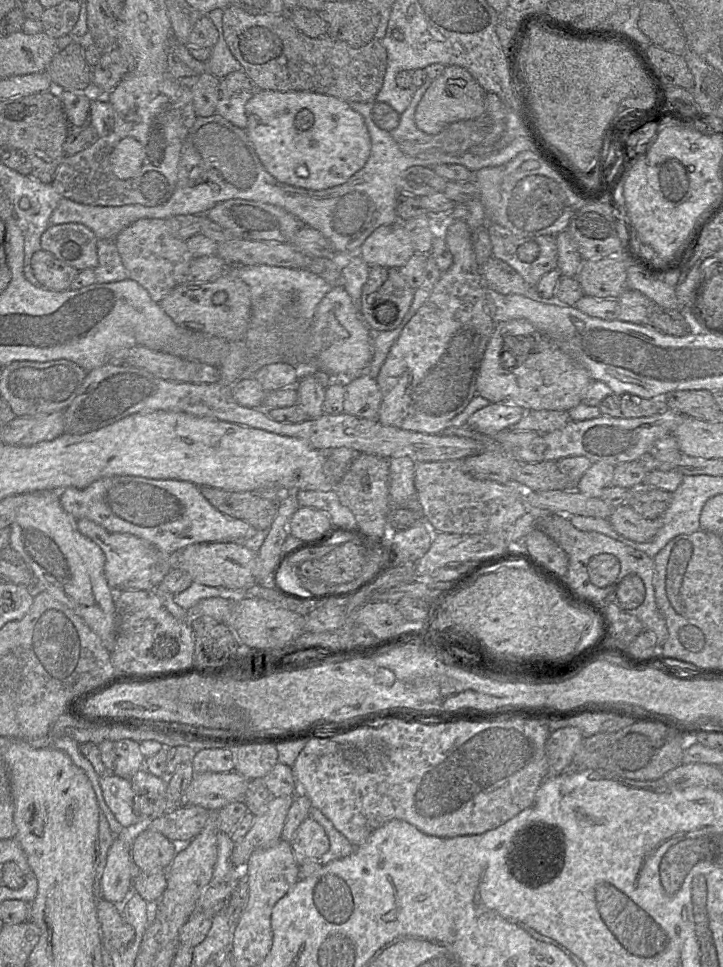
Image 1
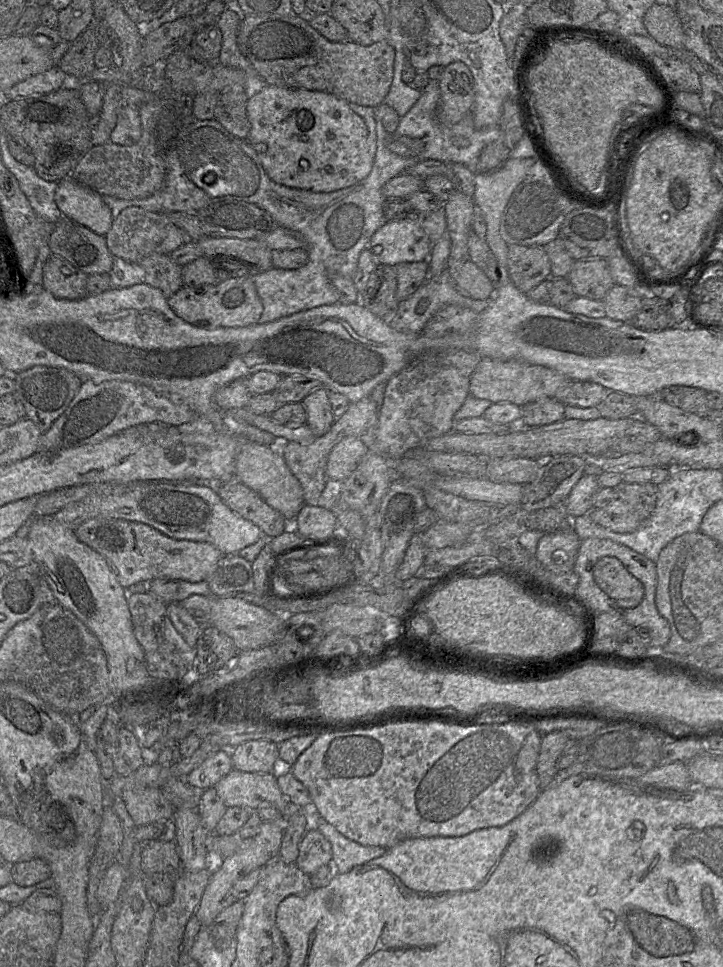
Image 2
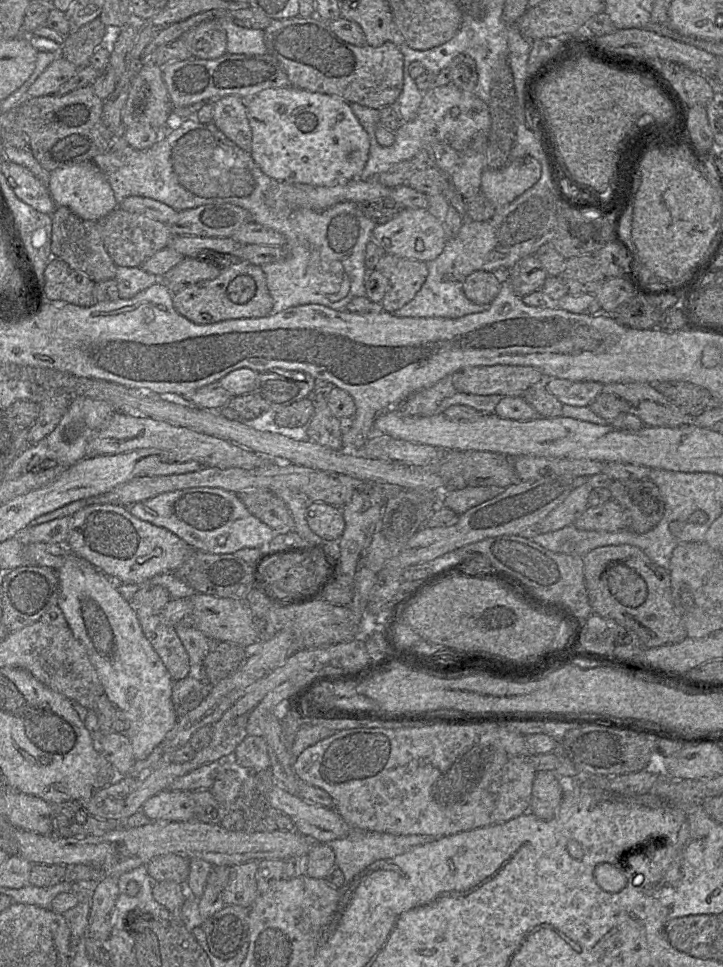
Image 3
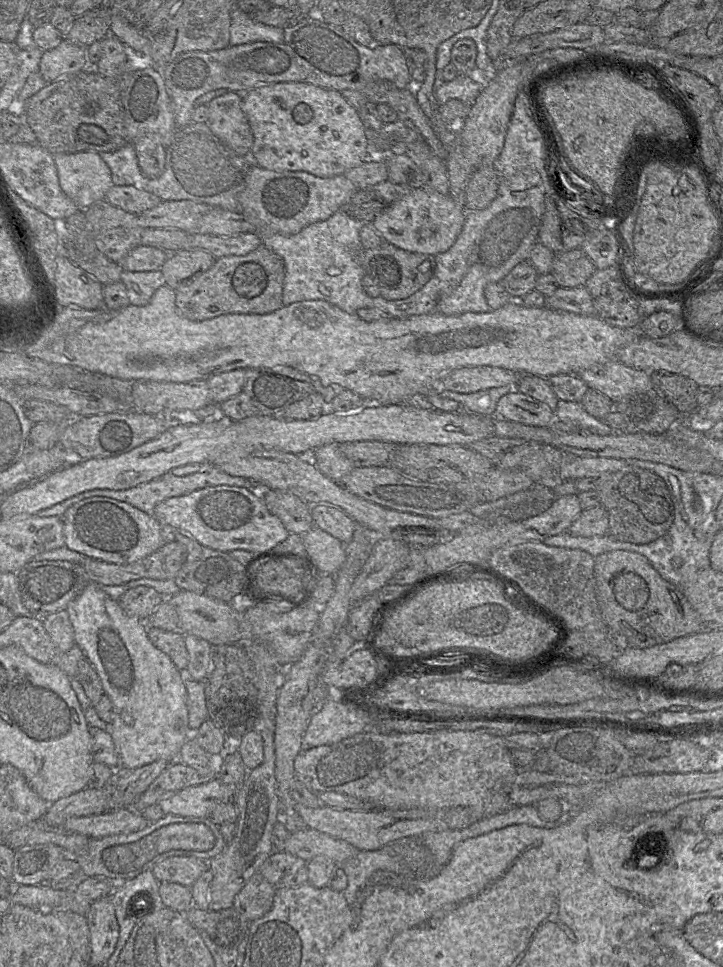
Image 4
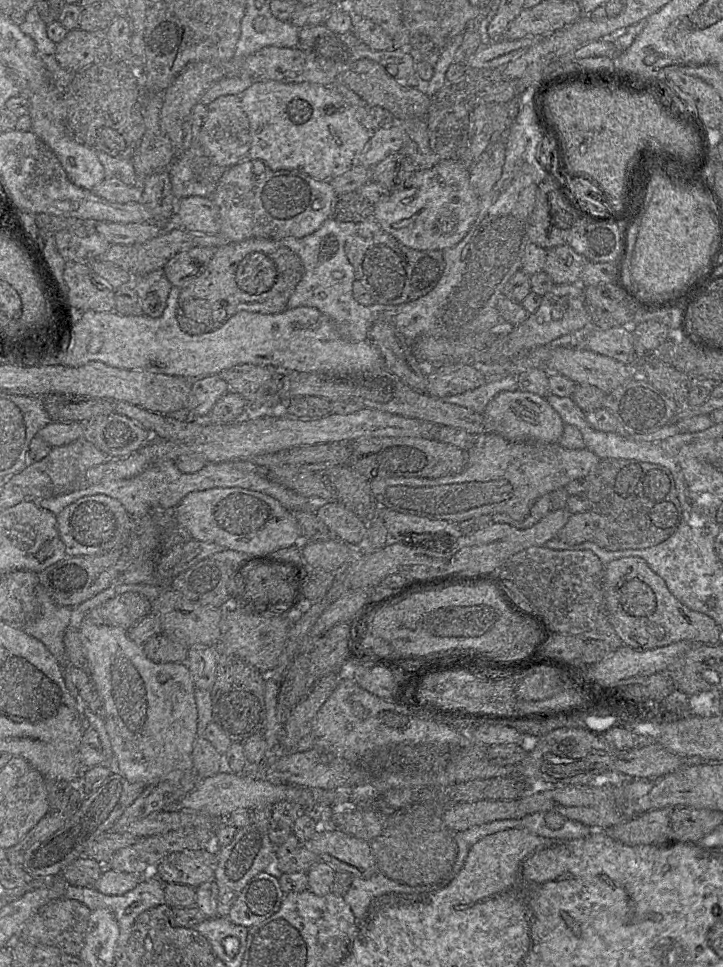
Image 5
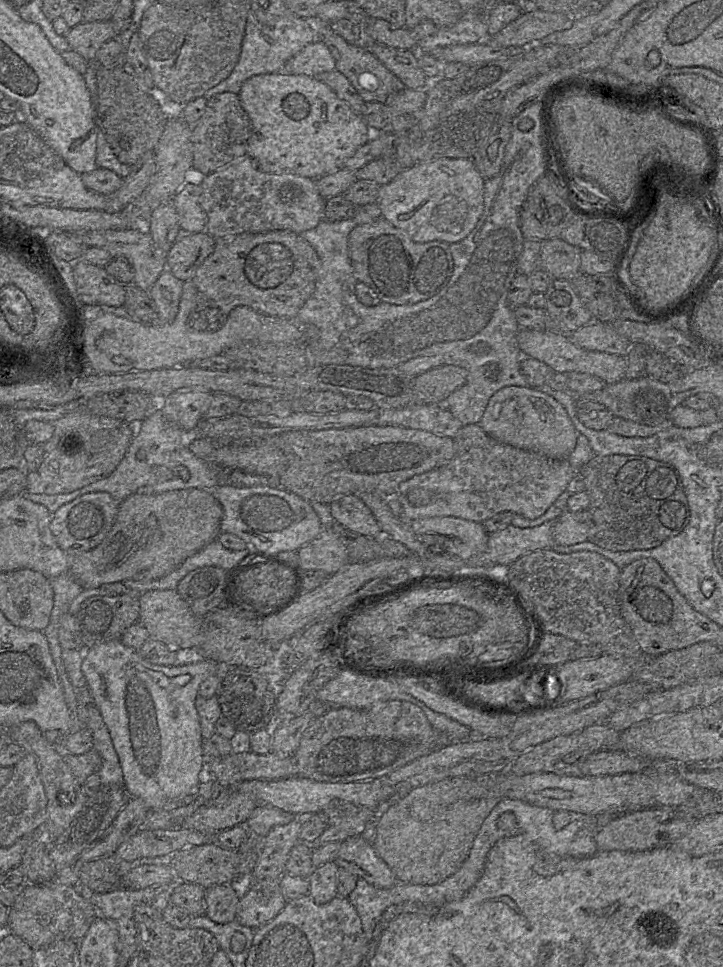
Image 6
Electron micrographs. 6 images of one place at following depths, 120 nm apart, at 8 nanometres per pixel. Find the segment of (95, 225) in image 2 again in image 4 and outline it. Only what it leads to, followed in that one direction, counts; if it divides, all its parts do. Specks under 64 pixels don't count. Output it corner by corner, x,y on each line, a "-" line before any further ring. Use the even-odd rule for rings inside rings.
96,152
54,154
59,185
81,209
105,200
113,186
111,170

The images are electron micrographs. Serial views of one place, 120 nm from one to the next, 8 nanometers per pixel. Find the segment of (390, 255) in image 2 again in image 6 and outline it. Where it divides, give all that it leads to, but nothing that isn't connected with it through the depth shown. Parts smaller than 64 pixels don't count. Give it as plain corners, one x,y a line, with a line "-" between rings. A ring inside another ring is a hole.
441,158
403,170
390,183
380,186
376,203
382,218
405,232
412,241
452,244
468,236
483,214
485,181
471,158

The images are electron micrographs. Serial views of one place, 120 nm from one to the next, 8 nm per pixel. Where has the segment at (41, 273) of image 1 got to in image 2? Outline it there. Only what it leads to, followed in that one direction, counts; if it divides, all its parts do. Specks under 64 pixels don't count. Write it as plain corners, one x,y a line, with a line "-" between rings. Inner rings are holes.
51,254
43,265
42,288
56,298
77,300
88,295
87,277
65,259

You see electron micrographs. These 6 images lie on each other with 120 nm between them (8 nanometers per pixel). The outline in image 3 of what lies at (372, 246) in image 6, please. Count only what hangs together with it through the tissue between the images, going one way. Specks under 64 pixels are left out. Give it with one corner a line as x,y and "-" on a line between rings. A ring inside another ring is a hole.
384,254
375,270
389,281
389,287
379,304
383,311
393,313
408,303
419,291
428,275
426,262

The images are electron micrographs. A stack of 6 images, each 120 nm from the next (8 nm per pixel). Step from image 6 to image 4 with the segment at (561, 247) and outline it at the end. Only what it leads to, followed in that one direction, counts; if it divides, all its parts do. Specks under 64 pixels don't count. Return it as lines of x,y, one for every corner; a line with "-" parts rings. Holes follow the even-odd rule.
577,248
561,254
555,254
551,273
560,288
585,286
594,274
596,267
591,259

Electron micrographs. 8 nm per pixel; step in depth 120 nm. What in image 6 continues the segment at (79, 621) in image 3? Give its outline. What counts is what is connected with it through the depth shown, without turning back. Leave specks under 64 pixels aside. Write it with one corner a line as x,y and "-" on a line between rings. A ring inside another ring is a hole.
120,639
104,642
85,650
81,670
86,679
87,687
89,688
94,699
95,706
100,711
103,721
110,733
111,740
118,755
119,763
122,769
124,788
130,797
140,798
144,801
149,809
157,810
162,809
170,801
177,801
180,798
190,795
196,789
201,779
205,775
201,729
199,716
195,708
195,699
198,695
199,686
204,680
213,675
216,675
222,679
233,668
238,667
210,660
202,660
195,664
187,664
182,666
154,665
144,660
137,650
125,646

